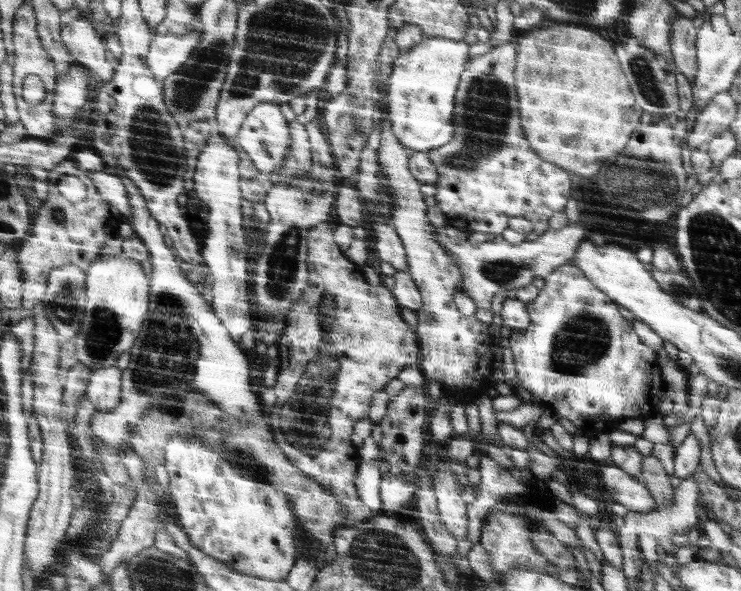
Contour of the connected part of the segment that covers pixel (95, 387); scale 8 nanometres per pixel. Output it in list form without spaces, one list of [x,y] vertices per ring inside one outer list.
[[[118,366],[96,370],[86,395],[97,407],[97,412],[110,410],[114,412],[122,400],[122,370]]]

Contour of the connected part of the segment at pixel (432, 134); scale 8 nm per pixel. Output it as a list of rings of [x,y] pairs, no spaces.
[[[440,37],[425,39],[394,60],[386,92],[387,117],[405,147],[429,151],[453,140],[455,94],[469,60],[469,44]]]

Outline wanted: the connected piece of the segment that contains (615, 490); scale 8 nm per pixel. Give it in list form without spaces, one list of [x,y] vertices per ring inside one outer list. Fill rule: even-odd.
[[[606,466],[602,469],[601,478],[610,496],[629,511],[648,512],[655,509],[657,502],[654,497],[646,485],[634,475],[616,466]]]

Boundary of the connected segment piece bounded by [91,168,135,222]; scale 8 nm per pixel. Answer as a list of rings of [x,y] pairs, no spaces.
[[[108,169],[104,172],[92,172],[94,176],[96,186],[99,186],[100,192],[102,192],[103,198],[107,202],[112,203],[118,210],[119,214],[126,215],[132,222],[135,218],[133,213],[133,206],[130,202],[130,194],[128,194],[128,187],[123,181],[123,178],[116,174],[116,172],[108,172]]]

